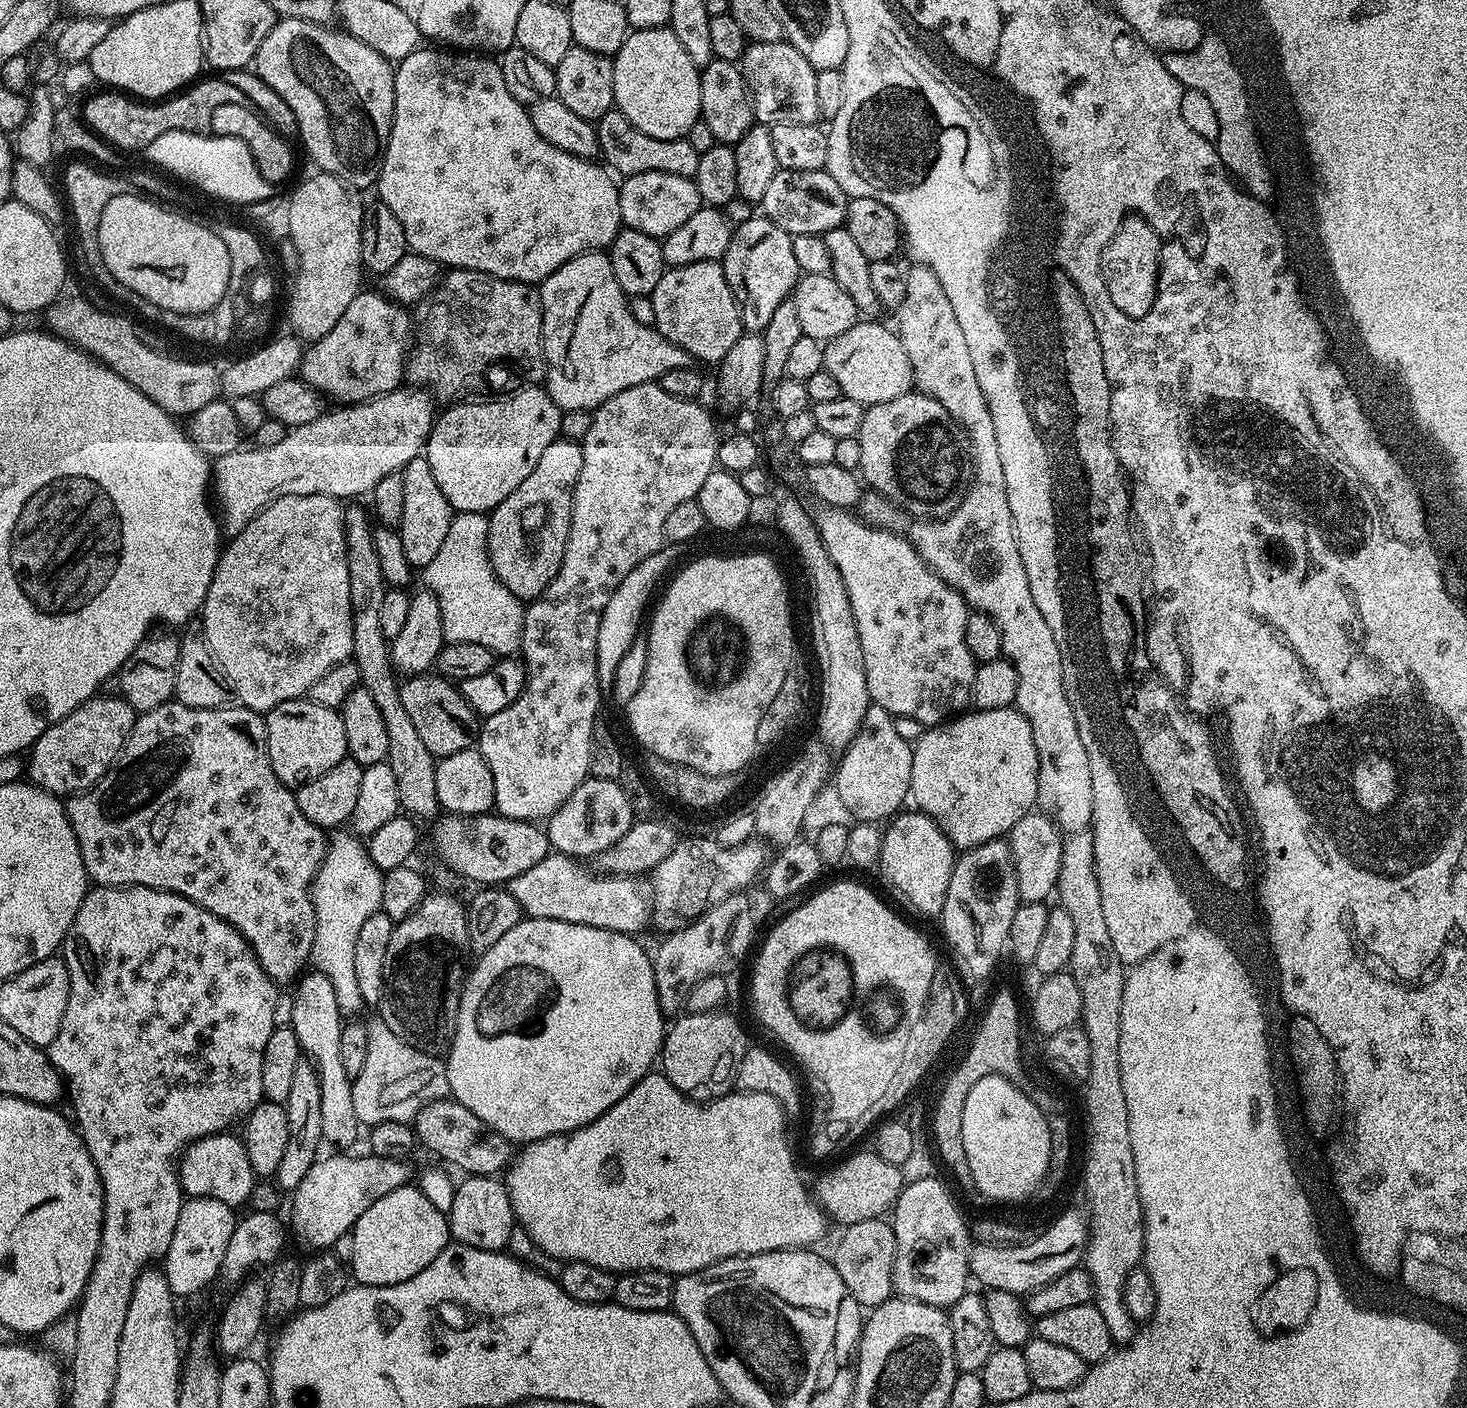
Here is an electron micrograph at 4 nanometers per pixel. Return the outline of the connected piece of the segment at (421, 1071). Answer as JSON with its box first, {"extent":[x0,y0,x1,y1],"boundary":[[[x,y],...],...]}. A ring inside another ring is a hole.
{"extent":[352,1020,449,1126],"boundary":[[[373,1020],[368,1024],[370,1050],[366,1050],[366,1063],[362,1065],[362,1074],[352,1080],[356,1119],[364,1126],[387,1120],[415,1121],[424,1105],[449,1095],[445,1061],[402,1042],[402,1038],[398,1038],[398,1034],[394,1034],[383,1020]]]}

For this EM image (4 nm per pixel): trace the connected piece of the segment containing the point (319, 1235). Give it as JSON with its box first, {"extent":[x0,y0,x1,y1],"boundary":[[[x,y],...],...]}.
{"extent":[291,1154,412,1250],"boundary":[[[336,1154],[318,1158],[310,1170],[306,1170],[306,1178],[291,1191],[292,1196],[292,1228],[300,1240],[305,1240],[312,1250],[328,1250],[342,1238],[351,1233],[353,1226],[370,1210],[378,1198],[390,1194],[390,1190],[398,1190],[409,1183],[412,1176],[411,1163],[408,1160],[394,1158],[378,1158],[371,1154],[364,1156],[348,1156],[352,1154]]]}

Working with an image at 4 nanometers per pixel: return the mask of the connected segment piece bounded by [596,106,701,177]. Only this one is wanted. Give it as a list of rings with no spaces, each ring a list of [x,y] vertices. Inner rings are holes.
[[[615,106],[606,114],[602,114],[602,118],[596,124],[596,137],[600,143],[599,155],[604,156],[603,163],[613,173],[620,172],[621,177],[647,172],[665,172],[695,177],[698,170],[698,158],[701,153],[694,150],[694,146],[690,146],[687,138],[679,140],[650,138],[650,134],[642,134],[642,130],[638,130],[638,126],[629,122],[626,114],[622,114]]]

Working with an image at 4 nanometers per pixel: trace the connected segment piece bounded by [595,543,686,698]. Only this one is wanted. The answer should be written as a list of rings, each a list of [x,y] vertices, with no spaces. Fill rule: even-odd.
[[[667,543],[663,545],[654,554],[644,558],[638,566],[634,566],[633,570],[630,570],[630,573],[622,578],[618,589],[614,590],[614,595],[610,598],[609,605],[603,611],[602,620],[599,622],[597,645],[595,646],[596,673],[598,674],[601,697],[609,697],[612,693],[614,670],[618,668],[618,663],[622,662],[626,651],[630,650],[630,645],[636,635],[639,635],[638,624],[658,578],[665,574],[672,562],[678,559],[684,551],[686,548],[683,544]]]

